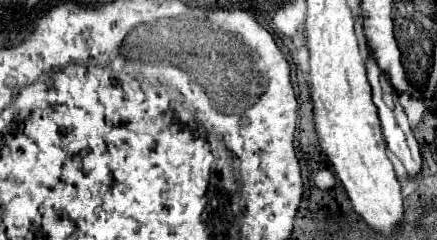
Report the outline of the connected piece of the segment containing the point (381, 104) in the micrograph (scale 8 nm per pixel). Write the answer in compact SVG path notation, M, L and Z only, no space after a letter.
M369 54L367 56L367 78L369 78L369 84L373 88L373 104L377 106L379 110L379 120L381 120L381 128L383 128L383 136L385 136L385 142L389 146L389 150L403 162L403 166L407 168L409 176L417 176L417 172L421 170L421 152L419 152L419 144L411 132L411 126L407 122L407 114L403 112L401 104L399 104L399 94L397 90L391 86L389 82L389 76L377 66L377 62L373 60L373 56Z

